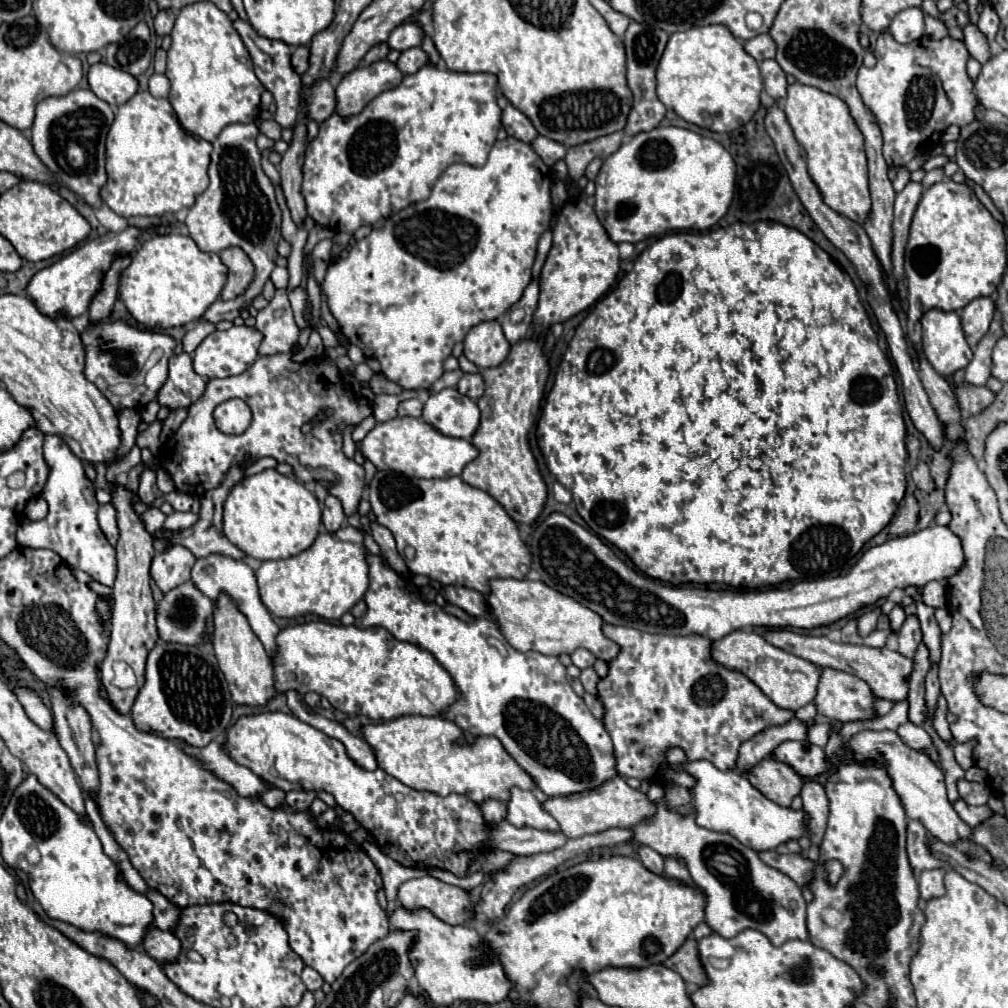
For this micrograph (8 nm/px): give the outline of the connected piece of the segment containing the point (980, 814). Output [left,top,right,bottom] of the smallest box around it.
[953,798,993,828]

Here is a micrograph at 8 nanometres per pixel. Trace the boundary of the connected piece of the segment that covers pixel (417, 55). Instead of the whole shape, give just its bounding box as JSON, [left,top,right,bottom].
[395,48,429,76]

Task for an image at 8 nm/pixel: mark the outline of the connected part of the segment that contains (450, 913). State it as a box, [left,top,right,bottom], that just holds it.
[397,876,473,924]

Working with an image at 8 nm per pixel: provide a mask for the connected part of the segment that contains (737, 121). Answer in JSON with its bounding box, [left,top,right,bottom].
[657,26,763,134]

